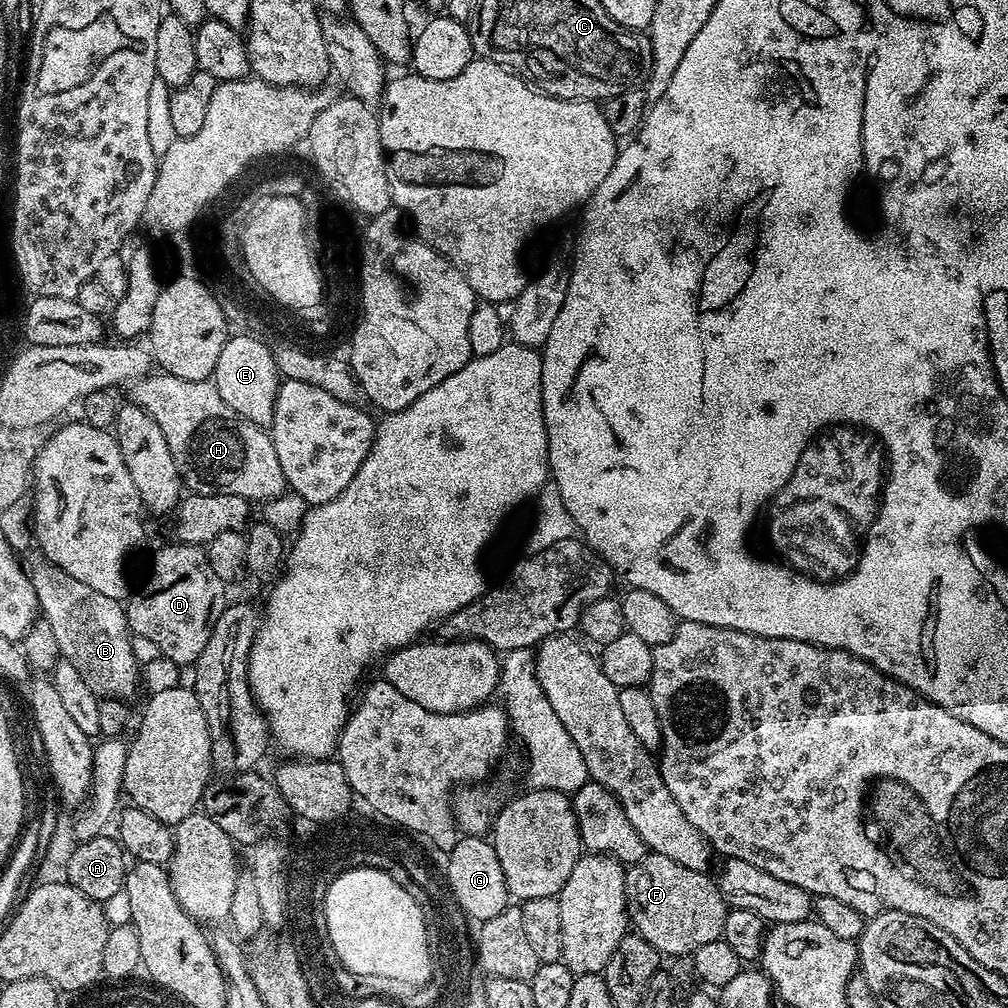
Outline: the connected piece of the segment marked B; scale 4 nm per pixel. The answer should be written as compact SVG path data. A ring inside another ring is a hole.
M43 554L33 555L27 561L26 571L40 603L39 611L43 619L50 622L54 638L58 638L61 657L82 674L86 686L90 686L96 696L131 701L136 687L142 684L142 665L135 660L133 633L128 627L125 605L106 598L106 594L98 594L98 590L90 590L90 586L78 582L78 578L70 578L66 570L54 566Z

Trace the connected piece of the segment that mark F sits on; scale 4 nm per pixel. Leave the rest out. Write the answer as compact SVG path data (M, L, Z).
M647 853L625 871L629 921L635 933L665 957L689 957L699 947L722 938L728 906L717 881L709 873L689 870L666 855Z

